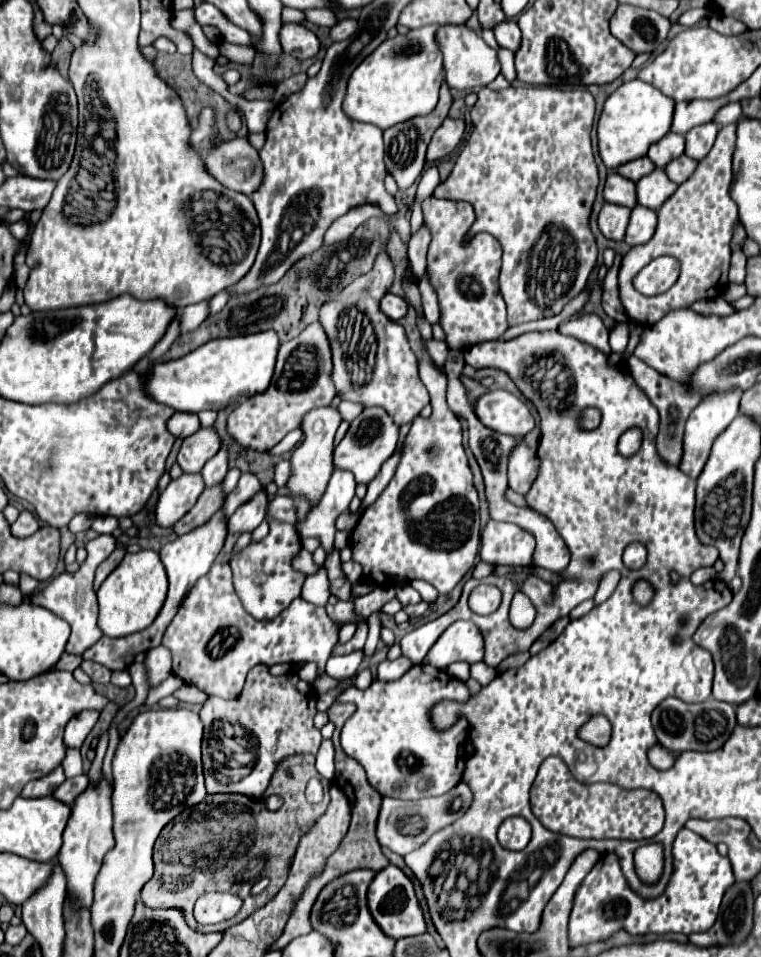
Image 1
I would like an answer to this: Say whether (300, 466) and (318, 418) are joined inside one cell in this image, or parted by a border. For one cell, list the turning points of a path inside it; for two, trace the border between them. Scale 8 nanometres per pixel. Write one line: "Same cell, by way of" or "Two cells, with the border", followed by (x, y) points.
Same cell, by way of (305, 452)

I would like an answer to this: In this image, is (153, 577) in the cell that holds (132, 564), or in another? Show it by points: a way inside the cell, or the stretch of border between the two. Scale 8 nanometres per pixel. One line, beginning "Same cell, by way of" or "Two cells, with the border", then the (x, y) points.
Same cell, by way of (143, 572)

